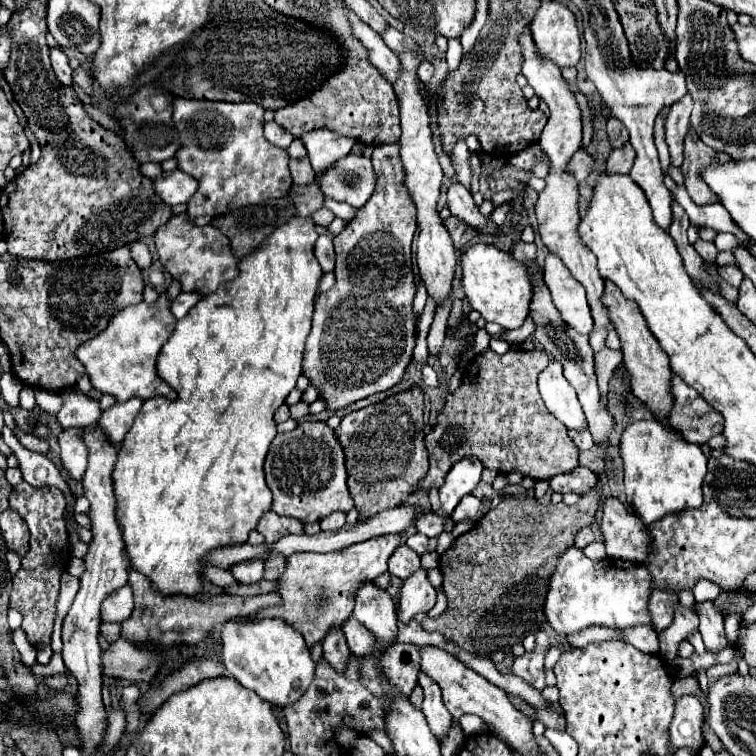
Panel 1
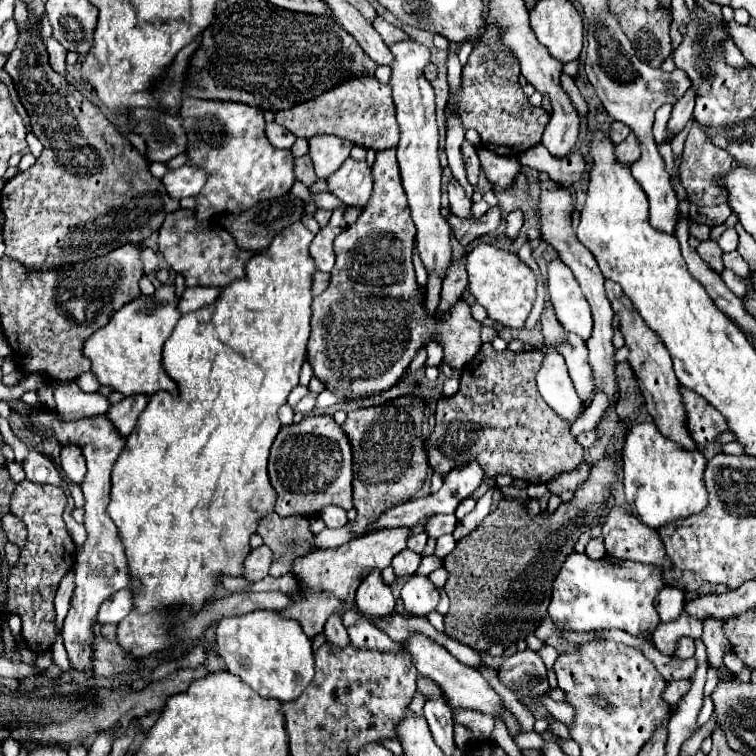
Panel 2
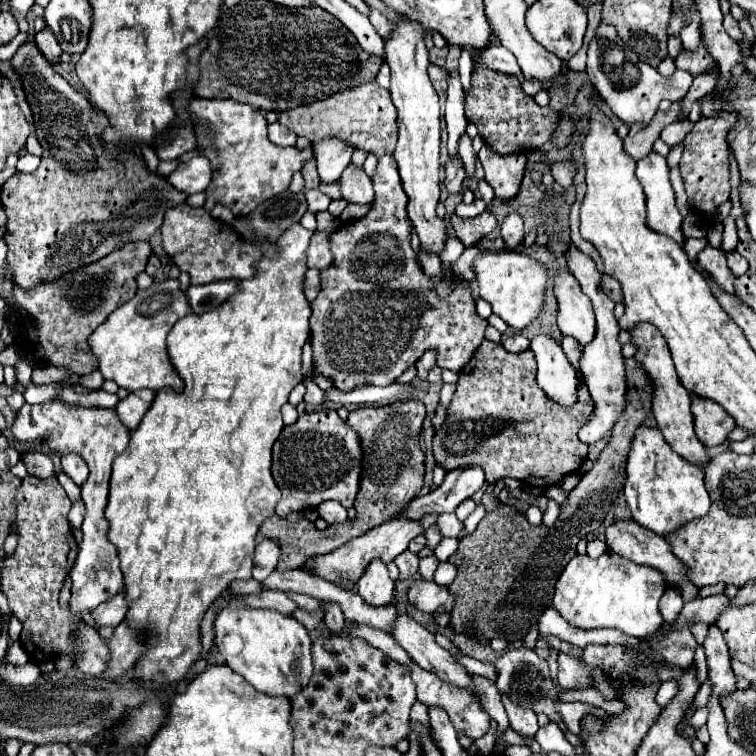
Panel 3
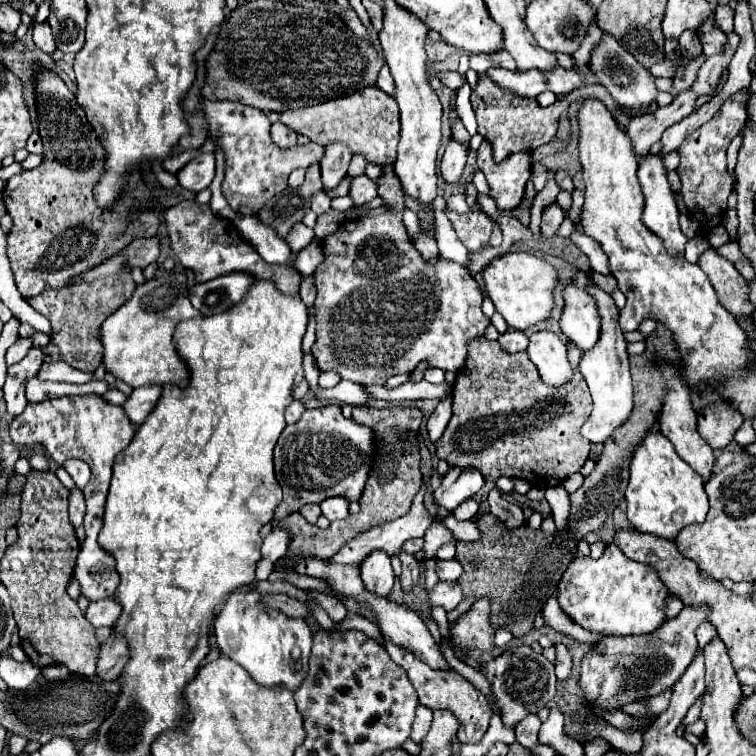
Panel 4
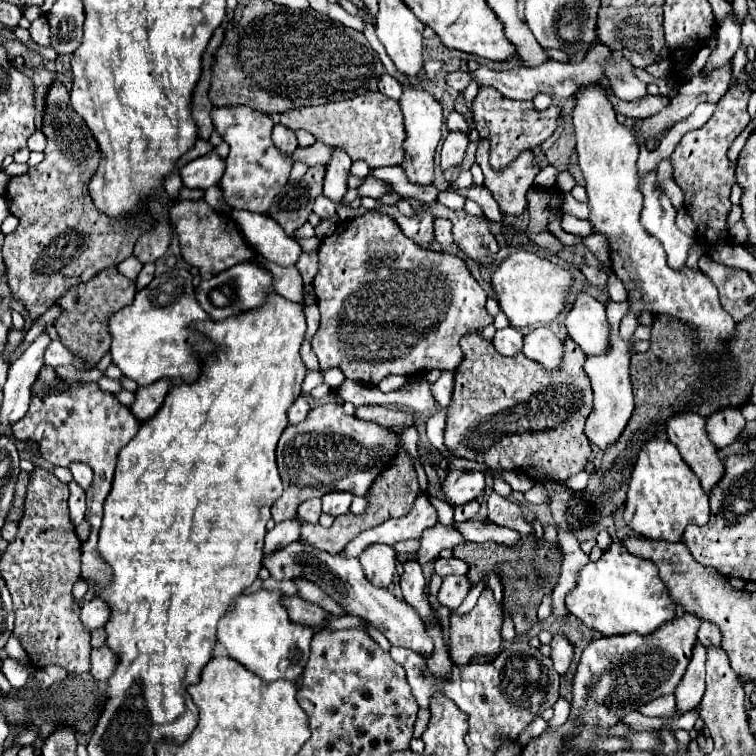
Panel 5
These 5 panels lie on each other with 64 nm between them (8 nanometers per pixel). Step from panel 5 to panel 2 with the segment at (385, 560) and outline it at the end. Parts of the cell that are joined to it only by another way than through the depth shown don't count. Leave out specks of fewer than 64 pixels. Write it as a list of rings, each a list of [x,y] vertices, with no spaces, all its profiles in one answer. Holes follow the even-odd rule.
[[[374,572],[374,576],[368,576],[360,584],[356,592],[356,606],[360,614],[372,624],[394,614],[394,596],[390,592],[390,586],[382,582],[380,572]]]

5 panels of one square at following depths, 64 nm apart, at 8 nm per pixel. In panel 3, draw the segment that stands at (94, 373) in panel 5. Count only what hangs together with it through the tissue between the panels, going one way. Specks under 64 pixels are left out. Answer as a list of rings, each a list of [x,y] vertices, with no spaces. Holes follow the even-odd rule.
[[[36,366],[34,374],[32,374],[32,382],[34,384],[52,384],[52,382],[58,382],[62,378],[78,382],[78,376],[70,376],[70,372],[62,372],[60,368],[42,368],[42,366]]]

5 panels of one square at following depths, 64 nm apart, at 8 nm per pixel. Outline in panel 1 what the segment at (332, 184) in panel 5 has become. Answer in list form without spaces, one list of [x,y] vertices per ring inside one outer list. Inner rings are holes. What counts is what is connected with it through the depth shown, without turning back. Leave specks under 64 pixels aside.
[[[312,130],[306,132],[300,140],[308,150],[308,158],[316,174],[324,172],[324,168],[334,164],[338,158],[350,154],[352,146],[356,144],[354,138],[336,134],[332,130]]]

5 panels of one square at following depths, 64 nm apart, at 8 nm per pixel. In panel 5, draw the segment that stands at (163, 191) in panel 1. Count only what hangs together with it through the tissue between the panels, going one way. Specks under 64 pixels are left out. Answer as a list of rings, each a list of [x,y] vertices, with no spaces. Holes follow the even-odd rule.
[[[212,150],[208,154],[204,154],[202,158],[196,158],[192,162],[188,162],[186,166],[180,168],[180,178],[182,184],[186,188],[198,188],[198,190],[206,190],[210,186],[214,186],[222,174],[224,174],[224,160],[220,160],[220,156]]]

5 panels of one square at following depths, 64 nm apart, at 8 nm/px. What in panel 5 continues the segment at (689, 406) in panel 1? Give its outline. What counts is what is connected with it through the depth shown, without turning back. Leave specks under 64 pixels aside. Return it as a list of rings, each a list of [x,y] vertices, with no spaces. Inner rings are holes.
[[[738,408],[718,410],[706,416],[706,434],[716,448],[724,448],[732,444],[744,426],[746,426],[746,420]]]

